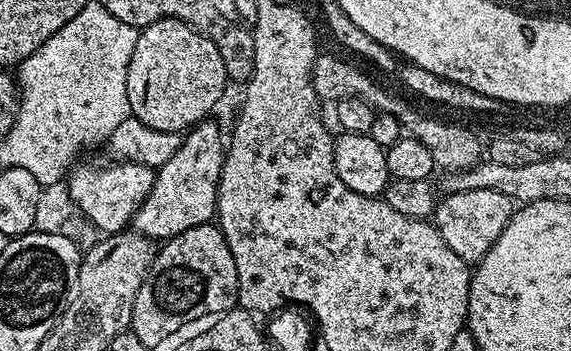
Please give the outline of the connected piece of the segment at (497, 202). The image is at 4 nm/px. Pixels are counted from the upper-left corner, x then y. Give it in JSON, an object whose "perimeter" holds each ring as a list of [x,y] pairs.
{"perimeter":[[[490,189],[463,191],[442,196],[438,200],[435,224],[443,235],[447,247],[451,247],[455,255],[459,255],[466,263],[476,263],[487,255],[493,242],[499,239],[514,212],[514,202],[499,191]]]}

